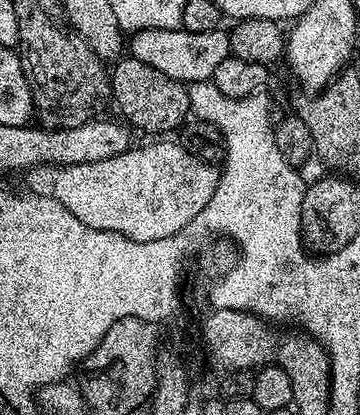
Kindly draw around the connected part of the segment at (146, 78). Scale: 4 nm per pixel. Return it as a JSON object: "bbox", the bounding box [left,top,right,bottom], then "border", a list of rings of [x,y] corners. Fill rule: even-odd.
{"bbox":[111,55,191,134],"border":[[[131,55],[118,59],[112,65],[111,100],[112,103],[117,103],[118,110],[122,112],[120,115],[134,129],[137,127],[141,132],[173,134],[191,116],[188,87],[180,84],[175,78],[167,78],[167,74],[159,74],[159,70],[155,70],[155,66],[151,66],[147,62],[139,62]]]}

